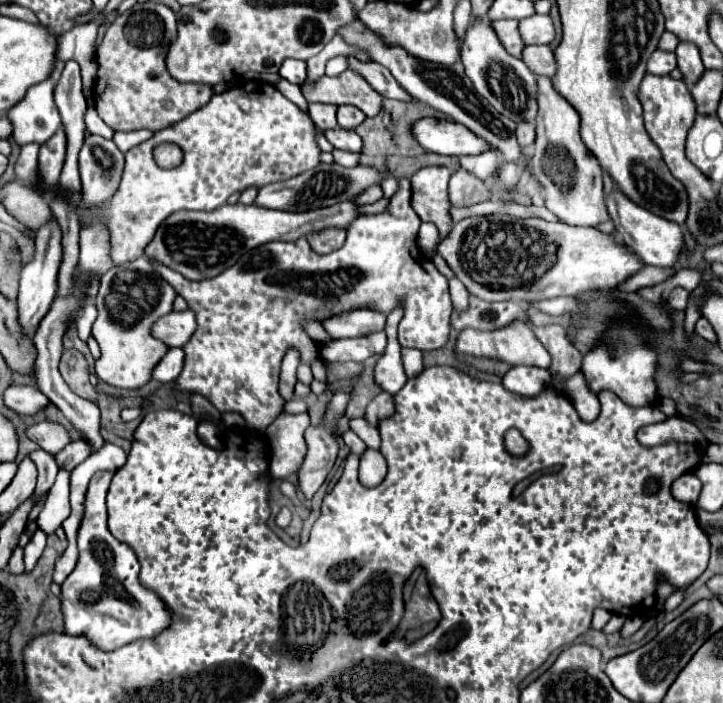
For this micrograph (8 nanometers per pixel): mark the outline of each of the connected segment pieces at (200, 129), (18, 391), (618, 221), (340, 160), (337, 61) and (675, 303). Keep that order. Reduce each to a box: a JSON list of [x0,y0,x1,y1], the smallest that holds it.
[[99,82,321,266],[5,386,49,416],[607,190,685,270],[333,150,361,166],[325,56,347,76],[668,288,689,311]]

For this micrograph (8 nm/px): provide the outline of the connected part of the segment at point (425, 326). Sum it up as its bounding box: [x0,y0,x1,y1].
[151,180,453,432]

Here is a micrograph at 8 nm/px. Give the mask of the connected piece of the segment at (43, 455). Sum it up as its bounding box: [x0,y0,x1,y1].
[31,448,59,500]

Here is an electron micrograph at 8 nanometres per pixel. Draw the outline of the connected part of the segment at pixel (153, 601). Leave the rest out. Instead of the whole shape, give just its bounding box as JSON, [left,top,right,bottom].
[61,472,169,650]

